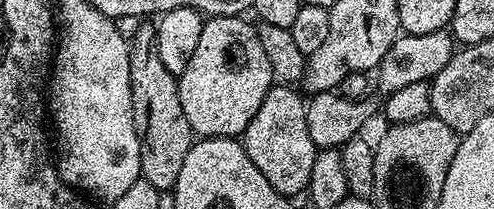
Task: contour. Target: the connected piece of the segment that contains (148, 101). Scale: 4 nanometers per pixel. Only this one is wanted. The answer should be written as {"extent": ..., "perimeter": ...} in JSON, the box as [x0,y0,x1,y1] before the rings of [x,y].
{"extent":[129,21,193,193],"perimeter":[[[143,21],[136,26],[129,39],[131,56],[129,57],[129,85],[133,93],[133,125],[137,129],[137,137],[141,145],[141,169],[139,174],[149,185],[153,185],[160,193],[172,190],[181,173],[181,164],[189,154],[193,142],[193,132],[189,125],[189,117],[185,117],[185,109],[181,109],[181,93],[176,75],[165,69],[155,44],[155,28],[150,22]]]}

